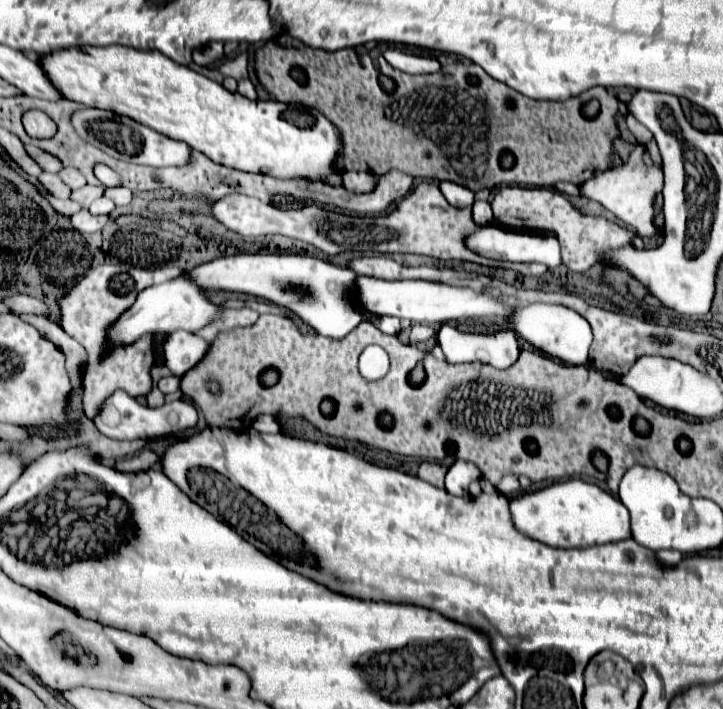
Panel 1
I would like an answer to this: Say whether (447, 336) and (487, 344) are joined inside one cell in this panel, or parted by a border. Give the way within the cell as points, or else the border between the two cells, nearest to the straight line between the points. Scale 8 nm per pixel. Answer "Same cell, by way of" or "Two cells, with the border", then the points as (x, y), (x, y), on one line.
Same cell, by way of (467, 344)

